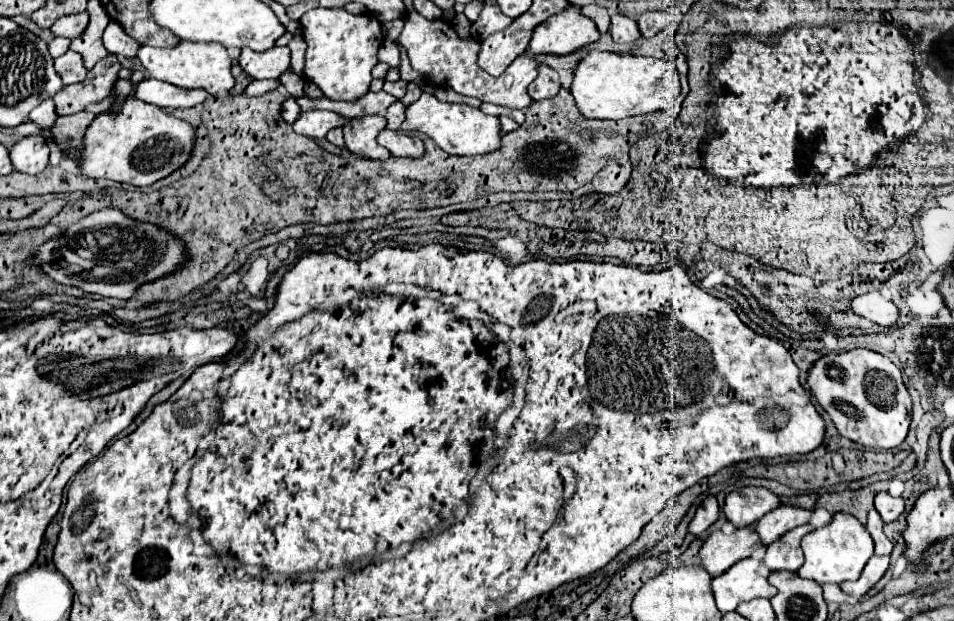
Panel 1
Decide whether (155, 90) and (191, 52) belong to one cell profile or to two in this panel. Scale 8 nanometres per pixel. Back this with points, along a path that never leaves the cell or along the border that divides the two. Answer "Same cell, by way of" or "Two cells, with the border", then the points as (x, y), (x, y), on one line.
Two cells, with the border (146, 74), (159, 81), (164, 81), (183, 89), (204, 89), (210, 96)

